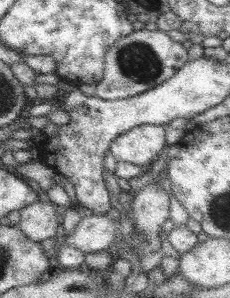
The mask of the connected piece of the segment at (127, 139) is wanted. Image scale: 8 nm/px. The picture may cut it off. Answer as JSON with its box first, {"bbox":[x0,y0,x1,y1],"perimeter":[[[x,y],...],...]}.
{"bbox":[108,125,164,167],"perimeter":[[[138,125],[118,134],[108,151],[116,162],[128,162],[132,165],[148,167],[158,157],[164,147],[164,129],[159,125]]]}

